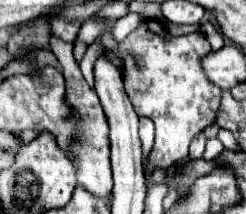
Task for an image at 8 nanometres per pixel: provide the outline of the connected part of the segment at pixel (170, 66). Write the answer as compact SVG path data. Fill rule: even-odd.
M94 17L106 29L100 35L100 43L114 51L122 63L124 87L134 105L134 111L142 117L150 117L156 125L156 143L146 157L146 171L154 173L156 169L170 169L178 161L188 157L190 141L208 125L216 121L220 109L222 91L216 89L200 69L200 57L212 51L208 39L202 33L190 33L174 37L164 25L154 19L142 19L142 23L124 39L116 41L112 35L114 21L108 17Z

